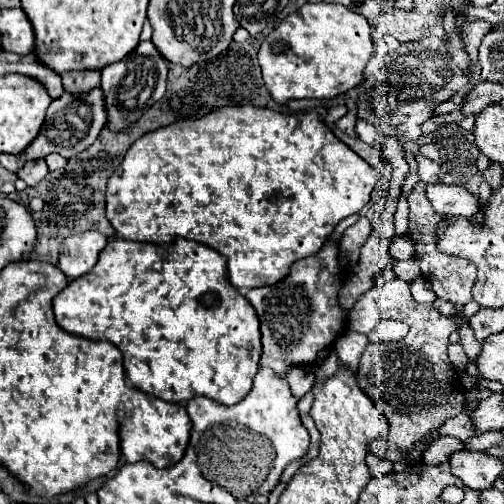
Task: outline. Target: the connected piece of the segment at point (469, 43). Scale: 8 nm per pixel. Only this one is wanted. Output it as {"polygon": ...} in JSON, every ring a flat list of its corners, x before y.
{"polygon":[[466,21,466,23,464,23,460,37,462,37,462,41,464,41,466,49,468,49,470,63,476,63,476,61,478,61,480,41,482,41,482,37,484,37,490,29,492,29,492,25,486,23,486,21,470,21,470,23]]}

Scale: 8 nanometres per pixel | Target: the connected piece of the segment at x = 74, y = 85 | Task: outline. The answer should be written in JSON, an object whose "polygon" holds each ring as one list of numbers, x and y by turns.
{"polygon":[[92,71,92,73,64,73,62,85,68,93,72,93,74,97,80,97,100,85,100,73,96,73,96,71]]}

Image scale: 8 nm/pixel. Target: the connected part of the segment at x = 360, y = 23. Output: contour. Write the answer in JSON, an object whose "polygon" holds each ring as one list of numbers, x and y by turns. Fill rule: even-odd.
{"polygon":[[304,3,298,11,290,13,262,43,258,61,262,67,264,83,274,101,286,103,292,99,334,99,362,81,362,73,374,53,370,39,370,25,366,17,352,13,338,3]]}

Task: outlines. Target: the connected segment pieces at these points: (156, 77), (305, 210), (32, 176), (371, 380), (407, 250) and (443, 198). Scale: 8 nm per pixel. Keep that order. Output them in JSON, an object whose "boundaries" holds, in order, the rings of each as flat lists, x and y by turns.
{"boundaries":[[[142,41,138,49,132,51,124,61,118,61,116,65,108,65,108,69,102,69,102,91,108,113,106,123,108,129,110,131,128,129,154,103,158,103,166,93,166,73,168,73,168,61,160,57,160,53,150,41]],[[224,107,218,111,212,111,208,117,202,117,200,121,178,121,168,127,156,129,152,133,146,133,140,137,126,153,124,161,116,169,116,173,108,179,106,189,106,217,116,229,116,233,128,241,142,241,142,243,154,243,162,249,168,249,176,239,192,239,202,245,208,245,222,253,228,259,228,273,230,281,236,289,254,289,254,287,266,287,276,285,284,279,284,275,290,271,292,263,304,257,314,255,322,249,328,235,336,229,336,225,348,217,358,213,370,199,370,193,378,181,376,171,370,163,366,163,360,155,356,155,348,145,344,145,336,135,320,121,316,111,306,113,276,113,266,107]],[[38,159,38,161,28,161,26,165,24,165,24,169,20,169,20,179,28,185,28,187,34,187,34,185,38,185,44,177,46,177,46,173,48,173,48,165,46,165,46,161,44,159]],[[394,279,370,289,350,313,350,329,360,333,370,333,380,321,400,319,410,331,406,339,396,343,370,343,360,357,360,367,356,371,356,381,374,405,388,419,390,433,386,439,378,439,370,445,372,453,392,463,404,463,408,453,418,441,430,445,438,439,438,427,456,417,464,409,464,391,456,369,450,365,446,349,450,345,450,333,456,331,452,319,440,315,434,305,420,305,410,295,410,285]],[[396,235,390,243,390,255,398,261,412,259,414,257,414,241,410,241,410,237,406,237,406,235]],[[426,185,426,197,438,213,448,217,470,217,480,209,478,197,456,185]]]}

